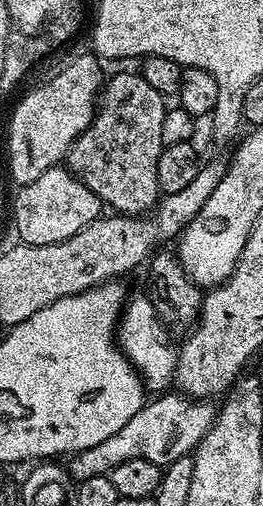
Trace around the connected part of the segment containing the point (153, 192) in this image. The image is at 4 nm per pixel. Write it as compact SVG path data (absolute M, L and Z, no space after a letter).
M142 72L115 73L106 78L99 91L99 99L95 107L95 118L85 132L77 138L65 158L66 168L89 191L93 191L108 210L119 215L146 215L155 208L161 196L157 183L157 159L161 159L164 144L161 139L161 123L165 123L169 105L160 93L153 91L149 83L145 83Z

